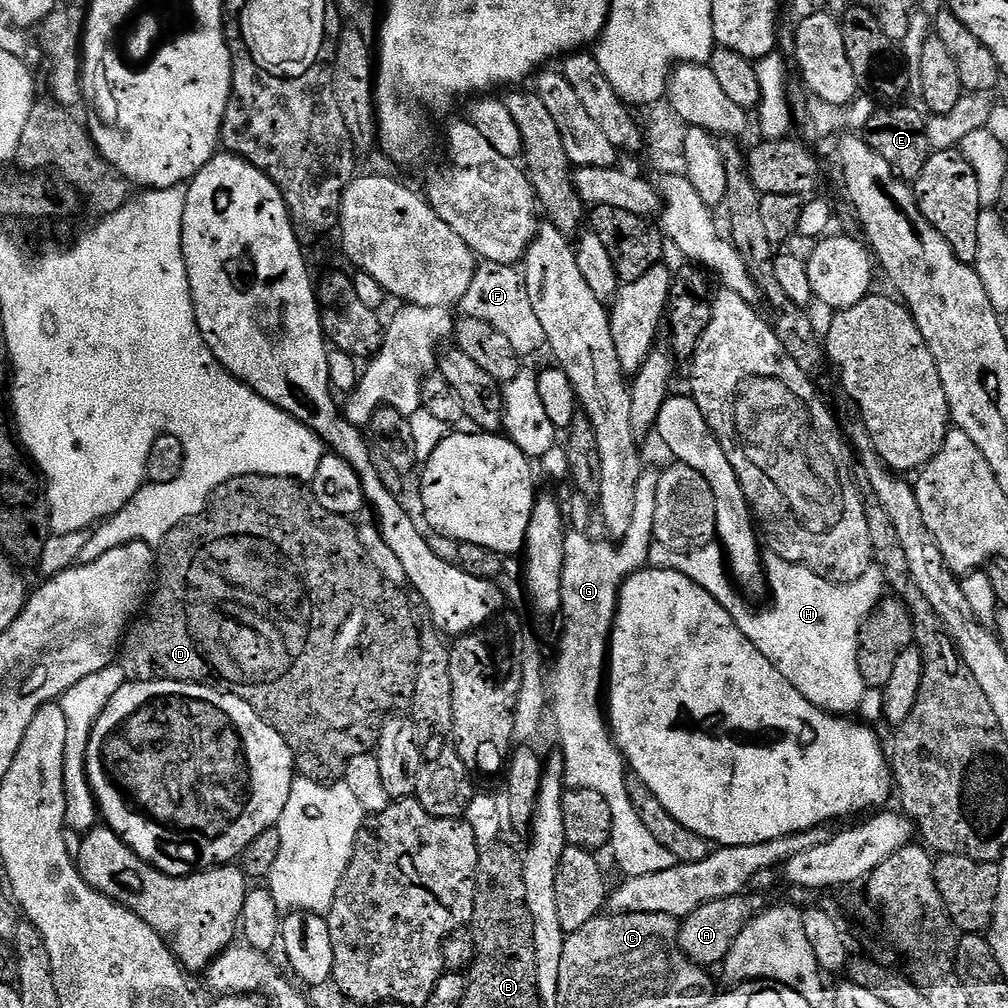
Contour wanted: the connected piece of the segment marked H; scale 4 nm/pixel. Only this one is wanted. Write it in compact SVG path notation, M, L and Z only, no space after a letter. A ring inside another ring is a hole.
M653 543L648 564L653 568L672 568L686 574L710 598L714 598L734 618L738 630L766 654L768 661L802 694L824 712L847 717L856 714L864 700L866 685L858 670L860 631L868 615L886 596L884 576L873 566L849 584L832 584L806 566L786 562L781 556L763 557L767 591L772 591L772 605L755 612L742 597L726 563L719 543L707 544L692 552L670 552L666 546Z

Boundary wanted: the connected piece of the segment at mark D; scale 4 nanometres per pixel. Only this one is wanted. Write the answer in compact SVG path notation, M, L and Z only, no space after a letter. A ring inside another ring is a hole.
M239 476L238 478L230 478L225 484L218 485L213 490L213 494L208 500L206 507L194 518L185 520L183 524L178 525L164 539L164 543L159 545L154 569L154 587L151 589L150 599L147 601L146 607L143 609L139 619L129 627L122 641L122 647L118 652L118 663L125 677L132 682L137 680L177 680L183 684L204 684L208 688L218 689L219 692L234 694L238 698L242 698L242 702L246 702L249 707L253 708L270 727L278 730L278 734L284 739L286 746L292 752L295 771L303 779L313 780L319 784L331 784L339 781L343 777L347 764L352 758L357 758L359 755L366 755L375 749L376 744L380 740L380 732L384 728L385 720L395 717L397 714L407 713L411 709L412 699L414 698L414 686L418 678L418 662L420 661L421 625L419 623L416 624L416 616L412 613L411 604L404 597L405 593L390 582L386 582L386 578L382 578L380 571L369 562L366 550L360 541L360 534L357 527L355 525L352 527L349 524L351 524L349 517L329 514L326 510L322 510L322 506L317 502L316 497L312 495L311 491L301 481L291 480L289 476Z

